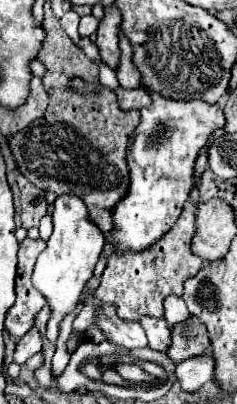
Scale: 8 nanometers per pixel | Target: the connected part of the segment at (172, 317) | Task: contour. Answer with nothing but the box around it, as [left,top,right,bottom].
[164,295,190,327]

